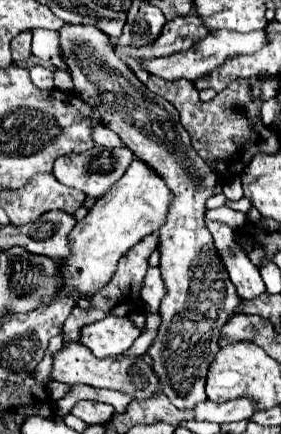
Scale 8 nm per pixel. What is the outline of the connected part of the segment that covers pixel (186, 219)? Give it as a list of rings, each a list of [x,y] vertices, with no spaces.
[[[65,23],[59,29],[59,45],[63,51],[63,63],[67,65],[67,71],[75,83],[75,93],[85,99],[95,111],[101,113],[101,119],[105,127],[121,135],[123,143],[135,151],[135,157],[141,161],[149,163],[151,167],[157,167],[161,171],[161,177],[165,183],[169,183],[169,189],[177,195],[173,201],[173,207],[169,209],[169,219],[165,227],[161,227],[159,237],[161,237],[161,275],[165,279],[167,287],[167,297],[161,301],[161,327],[157,333],[157,339],[151,343],[147,353],[153,359],[153,369],[157,377],[161,379],[161,391],[169,397],[169,401],[179,407],[179,409],[189,409],[195,407],[199,401],[205,401],[205,383],[207,383],[207,371],[211,361],[215,359],[221,339],[221,329],[223,325],[231,319],[235,313],[235,307],[239,303],[239,295],[229,281],[229,275],[223,267],[223,263],[217,259],[217,251],[213,247],[213,239],[209,235],[209,229],[205,227],[203,215],[205,215],[205,203],[211,195],[221,193],[223,183],[217,183],[213,179],[213,171],[205,167],[205,161],[197,155],[197,151],[191,147],[189,133],[183,129],[179,123],[179,113],[177,109],[163,97],[153,95],[139,79],[137,75],[117,57],[117,51],[101,29],[93,25],[73,25]]]

